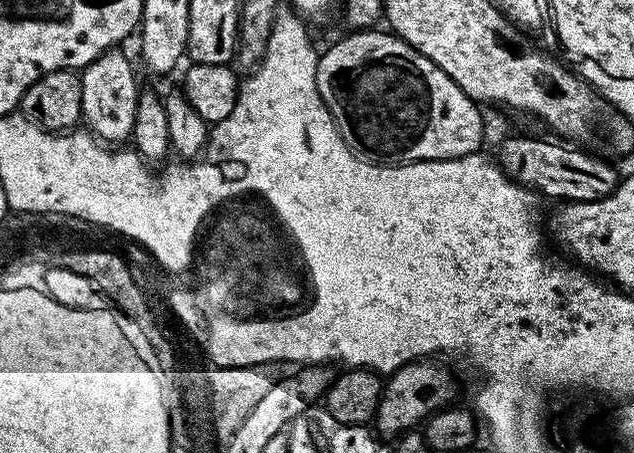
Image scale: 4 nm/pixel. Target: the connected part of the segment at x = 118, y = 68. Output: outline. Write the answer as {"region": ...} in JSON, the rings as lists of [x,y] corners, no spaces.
{"region":[[[121,47],[109,48],[100,58],[96,58],[89,66],[81,69],[82,85],[82,120],[85,127],[99,141],[110,146],[118,146],[121,140],[129,141],[134,135],[136,123],[136,106],[140,85],[134,77],[134,64],[122,53]]]}

